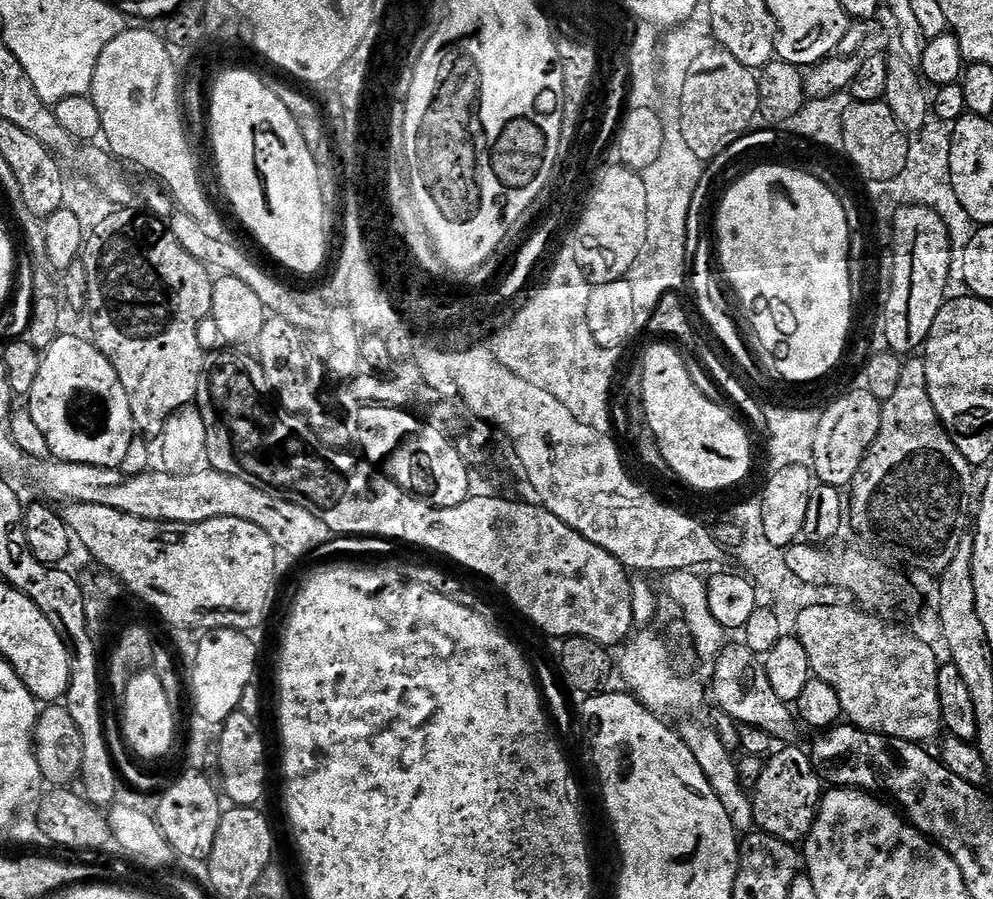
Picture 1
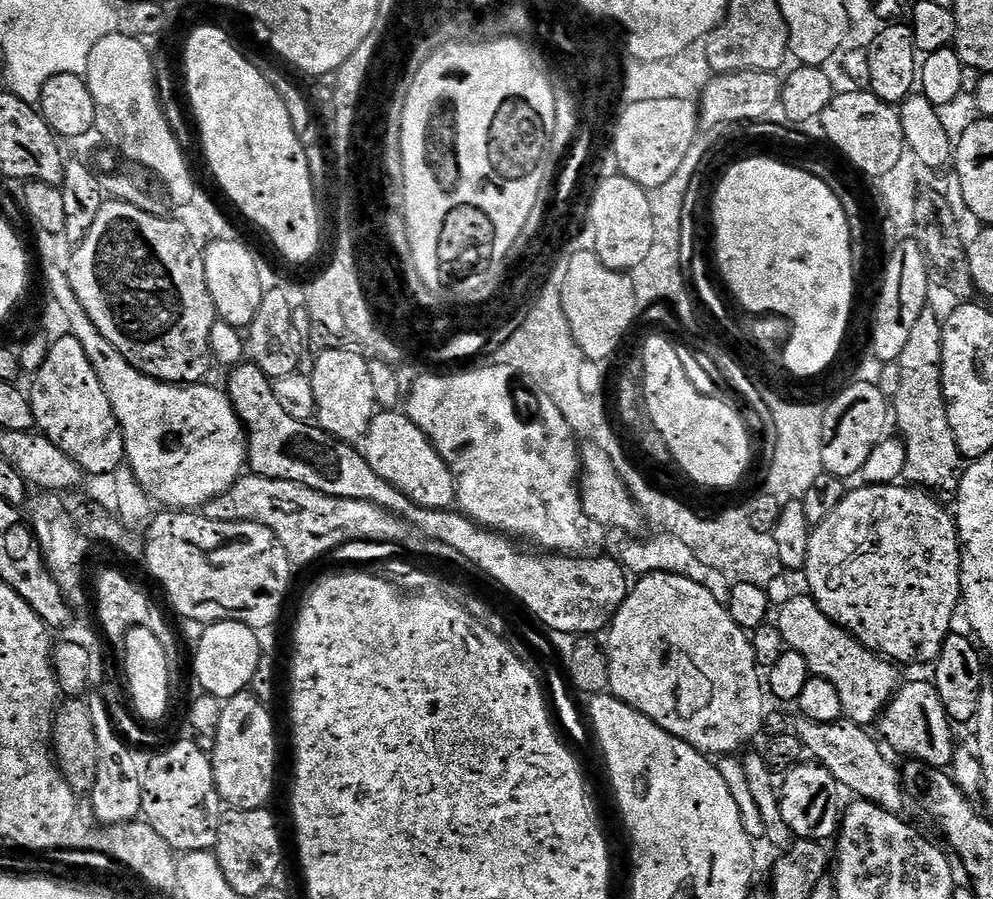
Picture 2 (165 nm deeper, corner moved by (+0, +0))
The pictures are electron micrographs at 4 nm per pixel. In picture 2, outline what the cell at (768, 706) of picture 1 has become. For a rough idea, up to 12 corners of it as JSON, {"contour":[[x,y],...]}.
{"contour":[[799,717],[807,755],[859,799],[901,813],[900,774],[863,725]]}

